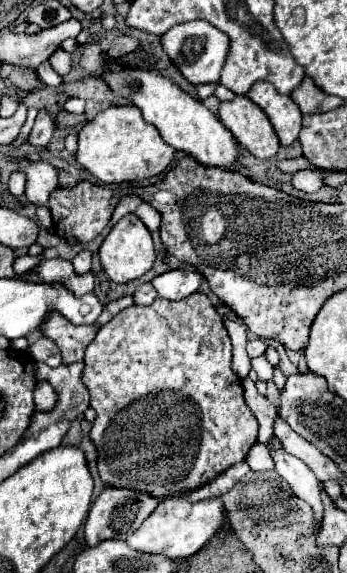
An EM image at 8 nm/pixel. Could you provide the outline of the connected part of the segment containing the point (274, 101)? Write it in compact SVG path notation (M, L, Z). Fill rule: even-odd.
M258 80L248 90L246 98L250 98L266 112L282 146L288 146L298 138L302 126L302 112L298 110L298 106L290 96L282 96L274 90L274 86L270 86L270 82Z

